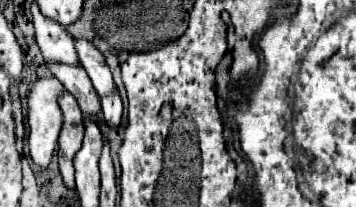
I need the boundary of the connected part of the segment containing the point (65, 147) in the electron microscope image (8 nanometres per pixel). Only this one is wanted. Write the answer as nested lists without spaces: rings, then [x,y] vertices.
[[[66,92],[60,98],[60,108],[64,112],[64,126],[60,134],[60,150],[58,150],[58,162],[60,162],[60,174],[64,178],[64,184],[70,190],[76,190],[74,186],[74,156],[80,150],[82,136],[84,136],[84,122],[82,122],[82,112],[76,104],[76,98]]]

